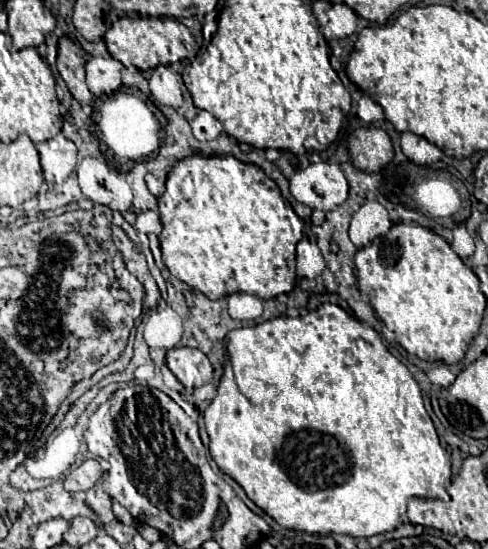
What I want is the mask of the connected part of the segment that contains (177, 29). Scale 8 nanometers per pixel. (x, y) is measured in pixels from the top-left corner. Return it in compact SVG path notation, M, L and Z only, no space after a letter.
M121 16L105 32L103 40L113 58L123 62L125 66L131 64L139 70L151 70L159 64L167 66L167 64L173 64L173 62L179 62L186 58L192 60L198 51L195 38L189 32L189 28L168 17L137 16L137 18L129 18L129 16Z

